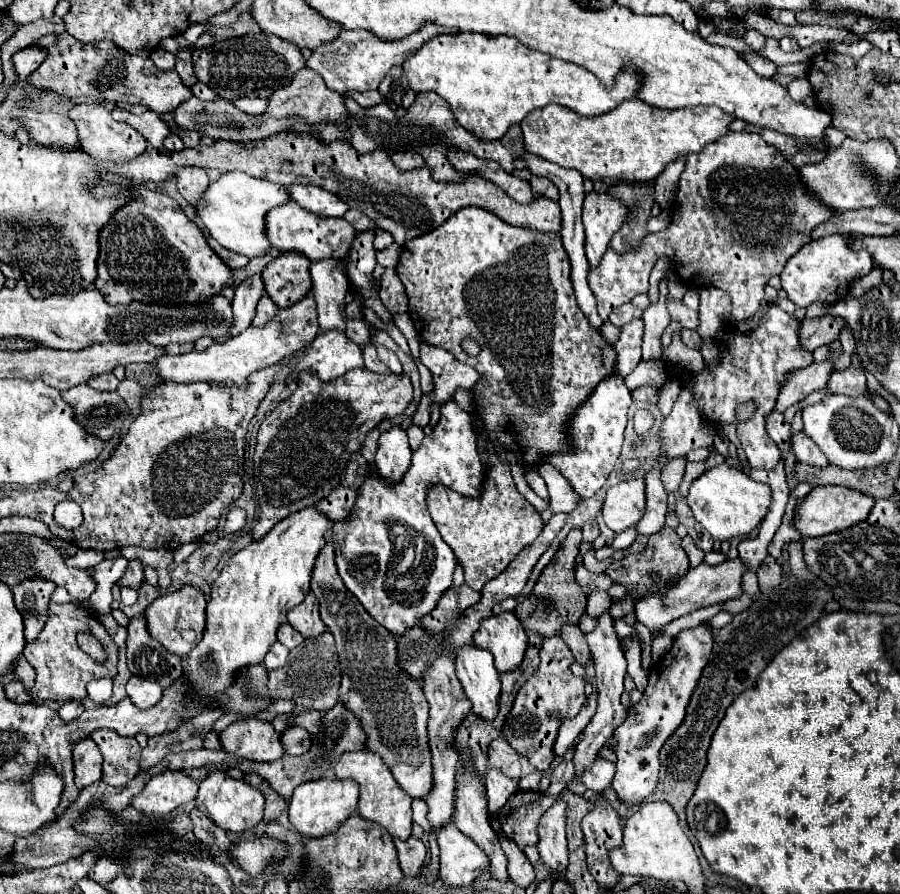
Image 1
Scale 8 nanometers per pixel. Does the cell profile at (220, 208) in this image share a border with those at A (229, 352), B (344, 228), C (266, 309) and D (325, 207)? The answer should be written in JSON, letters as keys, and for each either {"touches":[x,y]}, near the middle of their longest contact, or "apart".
{"A":"apart","B":{"touches":[264,221]},"C":"apart","D":{"touches":[288,193]}}

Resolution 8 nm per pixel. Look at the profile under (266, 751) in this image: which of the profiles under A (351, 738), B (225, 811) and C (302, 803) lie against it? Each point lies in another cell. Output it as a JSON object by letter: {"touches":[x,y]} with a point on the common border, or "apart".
{"A":{"touches":[265,761]},"B":"apart","C":"apart"}

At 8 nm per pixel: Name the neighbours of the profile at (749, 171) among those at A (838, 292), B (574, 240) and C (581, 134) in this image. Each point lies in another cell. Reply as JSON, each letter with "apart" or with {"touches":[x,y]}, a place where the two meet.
{"A":{"touches":[792,256]},"B":{"touches":[595,297]},"C":{"touches":[706,144]}}

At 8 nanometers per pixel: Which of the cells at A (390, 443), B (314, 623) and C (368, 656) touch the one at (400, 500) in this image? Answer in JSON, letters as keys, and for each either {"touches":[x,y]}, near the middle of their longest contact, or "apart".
{"A":{"touches":[401,479]},"B":"apart","C":{"touches":[353,593]}}

